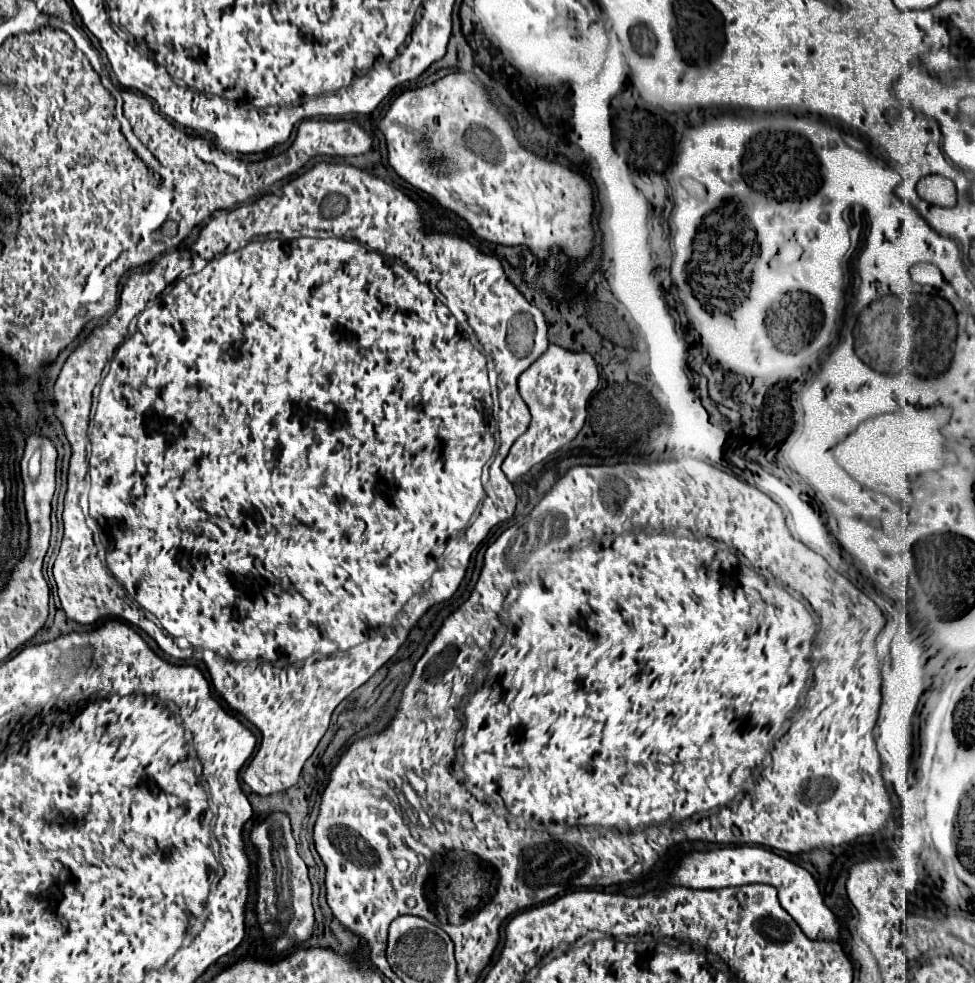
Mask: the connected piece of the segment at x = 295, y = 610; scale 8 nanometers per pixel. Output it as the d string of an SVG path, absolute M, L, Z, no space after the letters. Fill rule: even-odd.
M316 162L316 164L314 164L312 168L308 168L304 174L300 174L300 176L296 176L294 180L282 184L282 186L276 188L274 192L266 192L266 194L260 196L258 200L244 202L244 204L236 206L234 210L220 210L220 212L216 212L216 214L210 218L210 222L204 224L204 228L200 230L196 242L194 242L190 248L178 250L178 252L170 252L170 254L162 256L156 264L152 264L152 268L150 268L148 272L134 272L134 274L130 274L128 280L126 280L124 286L122 286L118 310L116 310L110 318L112 318L112 320L108 320L108 326L106 326L108 334L88 334L88 338L68 356L68 360L66 360L66 364L64 364L58 380L56 380L56 386L54 386L56 418L62 422L64 432L66 432L66 436L68 436L68 440L70 440L70 446L72 446L72 458L70 458L69 463L67 491L64 499L64 514L62 514L62 520L64 520L64 538L62 538L62 546L60 546L60 550L58 550L56 562L54 562L54 580L56 580L56 586L58 586L58 596L60 596L62 610L66 612L68 620L78 622L78 624L82 624L82 626L94 624L94 622L100 620L100 618L118 618L118 620L124 620L124 622L128 622L128 624L132 624L132 626L138 626L138 628L144 630L150 638L156 640L156 644L160 646L162 652L166 652L168 656L172 656L172 658L176 658L176 660L188 660L188 658L194 658L194 654L196 654L196 660L202 660L202 662L206 664L208 674L210 674L210 680L212 680L216 692L226 700L226 704L228 704L234 712L238 712L238 714L242 714L246 720L250 720L250 722L260 730L260 734L262 734L258 752L252 756L250 764L246 766L246 770L244 770L244 774L242 774L242 780L244 780L256 794L276 794L276 792L288 790L290 786L294 786L294 784L298 782L298 776L300 776L300 770L302 770L304 762L310 758L310 754L314 752L316 744L320 742L320 738L322 738L324 732L328 730L330 716L332 716L334 708L336 708L350 692L354 692L358 686L362 686L382 664L386 664L386 662L396 654L396 650L399 650L402 646L412 626L419 621L432 604L442 602L442 600L448 600L448 598L458 590L458 586L460 586L460 582L462 582L466 574L466 569L470 562L470 554L472 554L472 552L476 550L476 546L486 538L486 534L490 532L492 526L496 526L496 524L512 518L514 508L516 508L516 492L514 492L512 484L508 482L508 478L504 476L504 472L500 470L500 464L502 464L502 460L506 458L506 454L508 454L510 446L514 444L514 440L516 440L516 438L528 428L528 424L530 424L530 412L528 412L528 408L526 408L526 404L524 404L518 391L518 376L548 348L548 326L546 326L546 318L544 318L542 310L536 308L534 304L530 304L530 302L522 296L522 292L506 278L506 274L504 274L502 264L500 264L498 258L488 256L488 254L482 254L482 252L480 252L478 248L474 248L468 240L464 240L462 236L456 236L456 234L452 234L452 232L428 232L428 230L426 230L426 214L424 214L424 210L420 208L420 204L416 204L416 202L414 202L412 198L408 198L404 192L400 192L398 188L386 184L382 178L378 178L378 176L366 172L366 170L360 170L360 168L348 166L348 164L332 164L332 162ZM188 334L190 334L190 340L192 340L192 350L184 348L184 338L188 338ZM508 334L514 334L514 338L520 340L520 350L526 350L528 354L516 356L516 354L510 350L508 342L506 342L506 336L508 336ZM438 426L460 426L460 436L458 436L458 430L438 430L438 440L440 440L440 432L442 432L442 436L444 436L444 442L438 442L440 448L444 450L444 454L436 454L436 428L438 428ZM404 430L408 432L406 454L404 454L404 442L400 442L400 438L404 438Z

